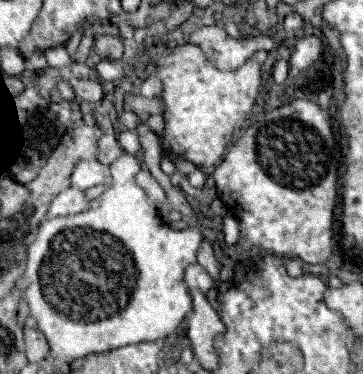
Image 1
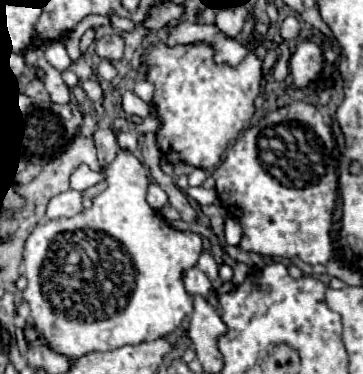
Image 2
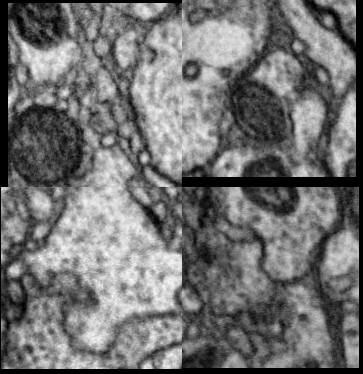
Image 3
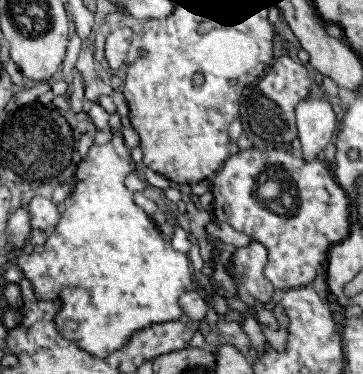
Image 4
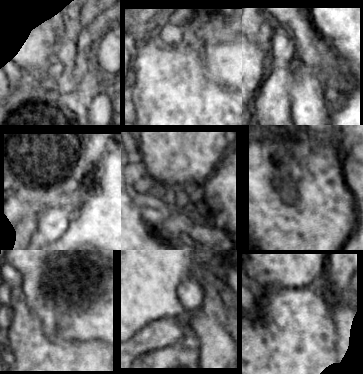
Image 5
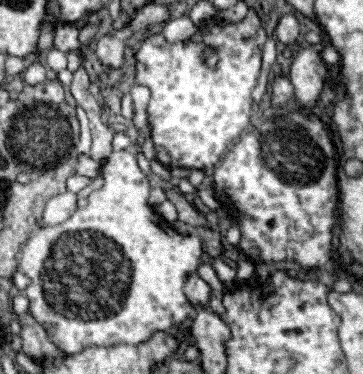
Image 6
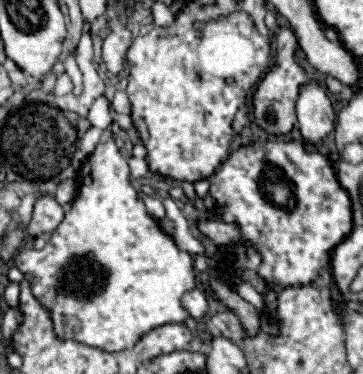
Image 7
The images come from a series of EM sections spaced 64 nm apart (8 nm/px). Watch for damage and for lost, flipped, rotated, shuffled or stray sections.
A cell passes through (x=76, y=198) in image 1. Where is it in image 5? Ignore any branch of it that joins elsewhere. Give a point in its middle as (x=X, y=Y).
(x=52, y=225)

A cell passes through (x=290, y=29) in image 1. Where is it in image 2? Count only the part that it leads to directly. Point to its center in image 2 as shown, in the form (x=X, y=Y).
(x=291, y=27)

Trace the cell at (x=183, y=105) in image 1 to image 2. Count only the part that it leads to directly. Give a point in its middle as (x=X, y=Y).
(x=202, y=106)

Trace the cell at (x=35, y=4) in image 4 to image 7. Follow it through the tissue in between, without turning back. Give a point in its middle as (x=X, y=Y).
(x=34, y=29)

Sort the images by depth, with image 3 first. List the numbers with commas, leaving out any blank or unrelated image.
3, 4, 7, 5, 6, 2, 1

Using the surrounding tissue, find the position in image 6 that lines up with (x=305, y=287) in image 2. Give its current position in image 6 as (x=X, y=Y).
(x=305, y=287)

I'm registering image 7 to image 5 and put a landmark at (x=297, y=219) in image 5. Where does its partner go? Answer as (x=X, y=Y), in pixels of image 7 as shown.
(x=290, y=219)

